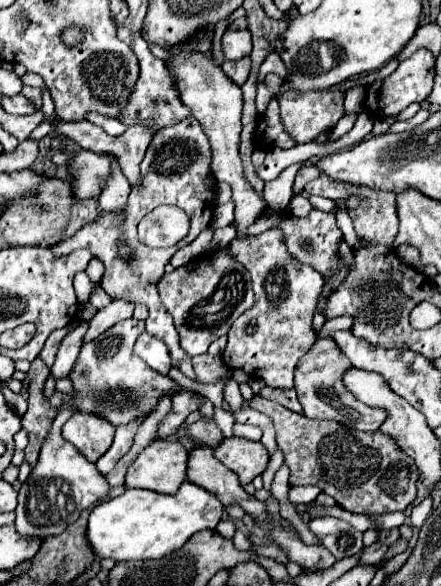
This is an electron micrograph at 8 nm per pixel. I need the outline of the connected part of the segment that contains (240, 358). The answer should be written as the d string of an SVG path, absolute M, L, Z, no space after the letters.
M268 229L258 237L236 237L230 243L230 251L234 259L248 269L256 301L230 327L222 361L230 369L242 369L252 377L262 379L268 387L292 389L294 367L316 341L312 317L324 279L318 271L294 261L294 257L288 255L278 229Z

